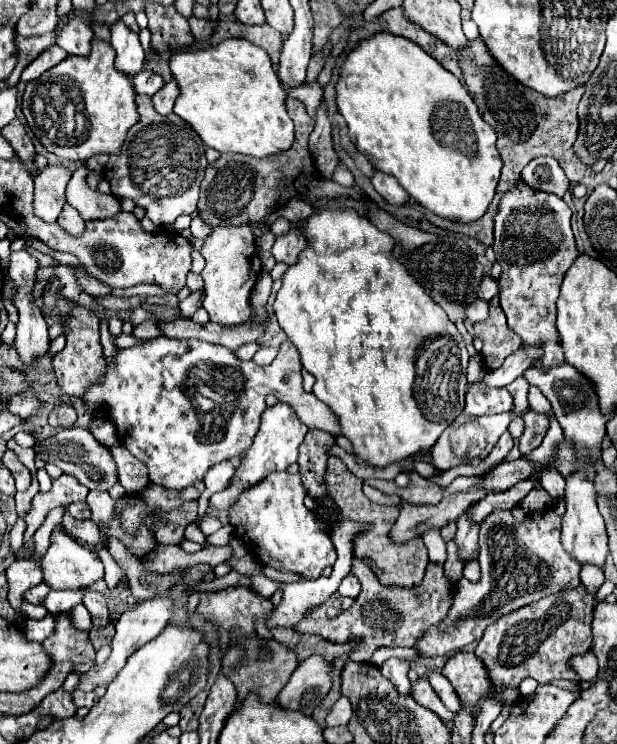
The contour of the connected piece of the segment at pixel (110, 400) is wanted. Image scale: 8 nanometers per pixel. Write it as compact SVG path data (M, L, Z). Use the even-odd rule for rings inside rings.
M152 338L132 348L118 348L114 362L106 366L104 376L100 376L98 382L86 386L82 402L92 416L104 414L114 420L120 444L124 444L140 462L146 464L150 482L160 484L166 490L182 490L202 480L214 464L240 456L246 452L246 448L250 448L256 436L256 432L252 432L252 420L260 420L268 394L274 394L280 402L288 402L308 428L326 430L336 438L342 436L342 428L338 428L338 416L334 416L330 408L326 408L314 394L304 392L300 370L302 362L290 340L280 344L280 352L270 366L258 366L252 360L240 360L228 348L208 342Z

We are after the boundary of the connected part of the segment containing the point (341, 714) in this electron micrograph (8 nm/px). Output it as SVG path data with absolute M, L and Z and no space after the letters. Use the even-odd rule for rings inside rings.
M342 696L342 698L332 706L330 714L326 716L326 724L328 724L328 726L344 726L344 724L348 724L350 716L352 716L352 706L350 706L350 702Z

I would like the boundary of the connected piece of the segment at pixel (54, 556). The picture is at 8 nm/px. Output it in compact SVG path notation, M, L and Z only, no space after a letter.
M54 530L50 534L50 546L48 550L42 554L42 558L36 558L34 550L28 552L28 556L18 554L18 558L30 558L30 560L38 560L42 574L44 574L44 584L48 584L52 590L78 590L82 586L90 586L96 580L102 580L104 576L104 566L102 562L84 546L80 546L78 542L74 542L70 536L66 536L60 530Z

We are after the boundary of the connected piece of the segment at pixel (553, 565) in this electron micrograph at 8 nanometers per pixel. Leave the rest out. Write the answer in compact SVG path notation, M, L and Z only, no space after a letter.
M548 510L526 516L522 524L516 524L510 512L492 512L480 526L480 582L460 580L454 594L454 604L446 614L446 620L428 628L412 648L422 658L438 658L454 654L464 646L482 638L484 630L500 616L518 610L544 596L556 594L580 584L580 564L574 564L560 542L562 518Z

